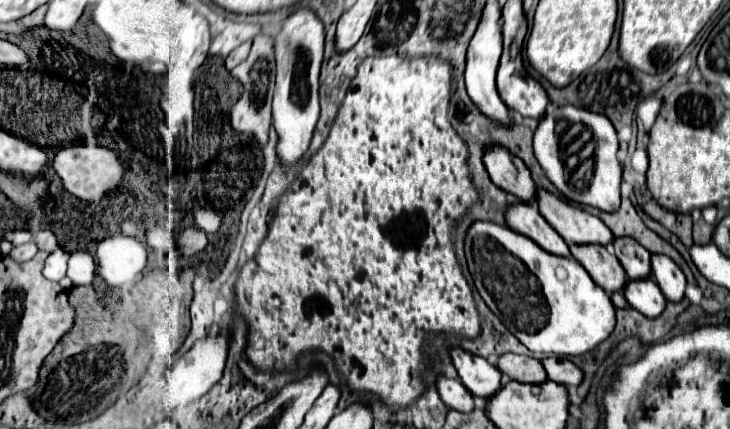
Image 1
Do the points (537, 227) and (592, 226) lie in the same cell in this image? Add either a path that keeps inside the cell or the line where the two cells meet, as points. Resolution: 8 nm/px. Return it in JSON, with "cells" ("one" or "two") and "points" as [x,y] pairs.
{"cells":"two","points":[[536,201],[541,216],[549,222],[557,231],[557,234],[570,247]]}

